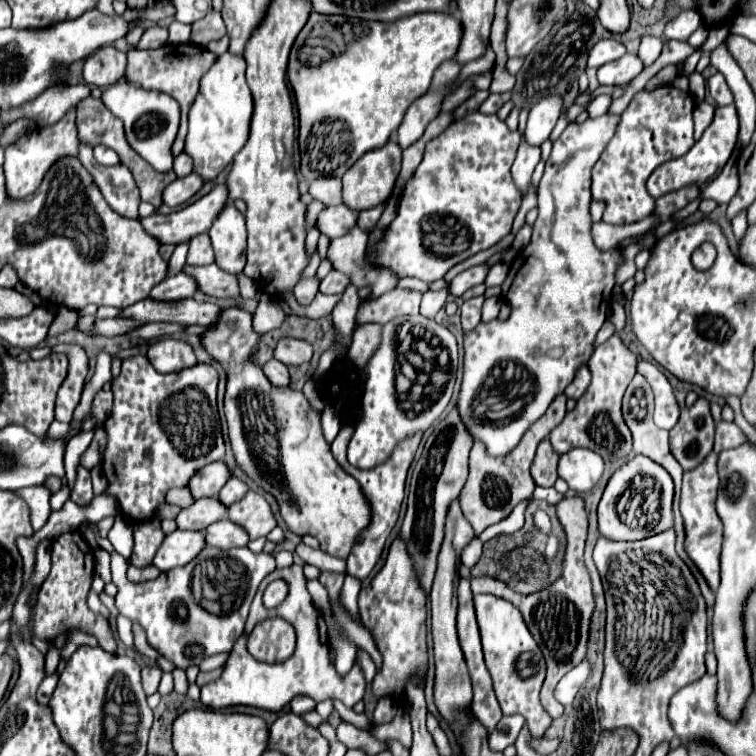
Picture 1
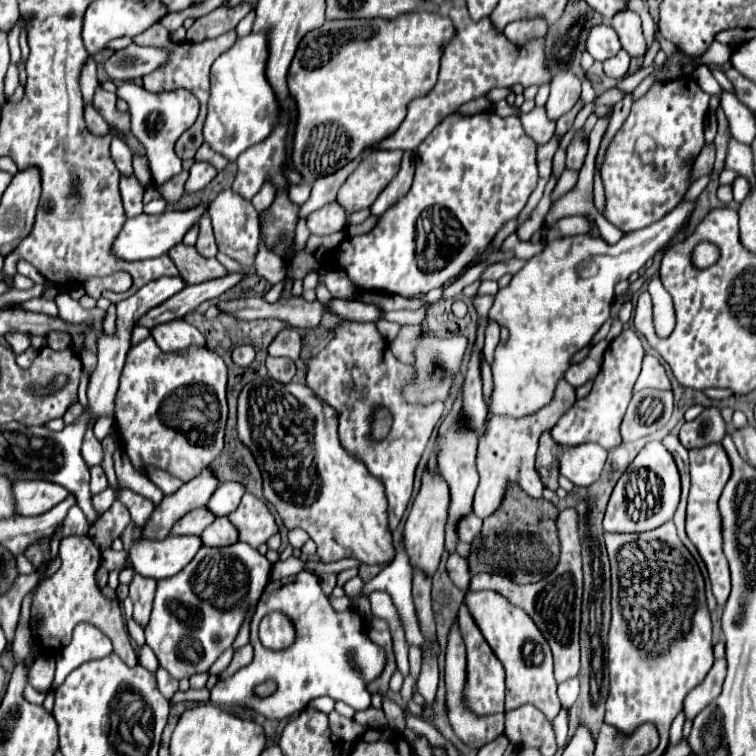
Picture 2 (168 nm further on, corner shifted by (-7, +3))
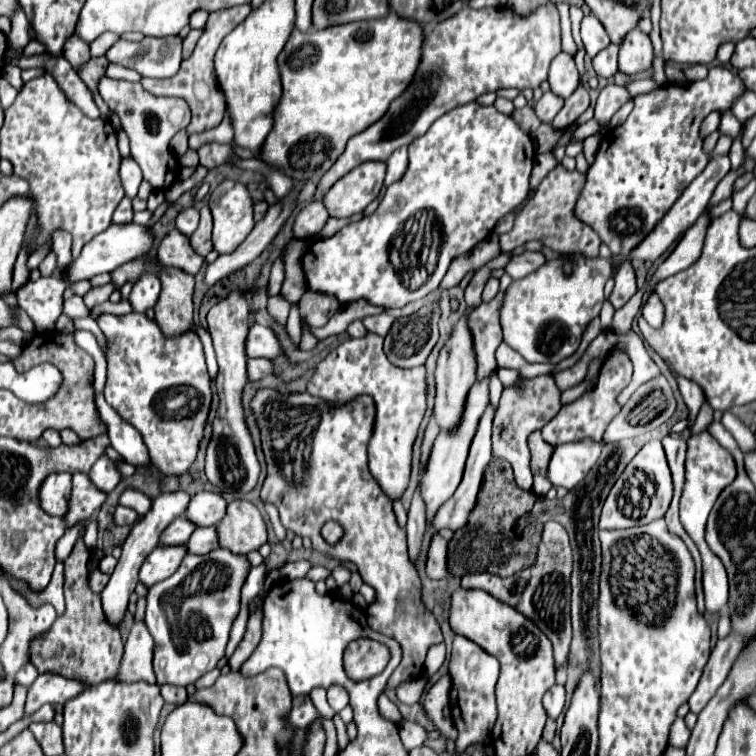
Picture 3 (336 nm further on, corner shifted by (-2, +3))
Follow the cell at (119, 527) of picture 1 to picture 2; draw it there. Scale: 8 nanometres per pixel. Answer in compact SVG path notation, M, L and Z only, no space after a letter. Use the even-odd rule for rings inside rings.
M169 534L167 540L151 542L151 540L137 540L131 546L131 560L137 574L163 580L175 576L185 568L195 552L201 548L201 540L197 536L173 536Z

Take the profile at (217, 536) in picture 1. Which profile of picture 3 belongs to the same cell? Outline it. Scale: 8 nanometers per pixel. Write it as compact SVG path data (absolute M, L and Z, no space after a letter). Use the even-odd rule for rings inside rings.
M208 526L208 528L196 528L194 534L190 536L190 540L186 542L186 548L190 554L208 554L214 548L218 548L218 532L216 526Z

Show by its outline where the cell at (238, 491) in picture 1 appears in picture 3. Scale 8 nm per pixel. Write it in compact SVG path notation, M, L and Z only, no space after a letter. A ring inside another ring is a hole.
M210 490L194 494L186 510L186 518L196 526L214 526L224 518L224 514L226 514L226 500L218 492Z

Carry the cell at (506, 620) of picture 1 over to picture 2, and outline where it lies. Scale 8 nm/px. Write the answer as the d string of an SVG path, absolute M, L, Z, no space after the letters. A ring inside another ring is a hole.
M467 592L465 606L473 616L475 624L479 626L483 638L507 670L505 710L515 710L523 704L533 704L545 714L547 720L553 720L561 710L557 698L557 682L553 678L553 658L551 648L535 626L535 622L521 608L511 606L507 598L495 592Z

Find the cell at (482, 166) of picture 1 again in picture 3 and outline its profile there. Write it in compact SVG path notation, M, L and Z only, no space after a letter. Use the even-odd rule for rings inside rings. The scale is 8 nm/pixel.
M470 102L470 104L464 104L464 106L458 106L450 112L446 112L444 116L440 116L432 126L430 130L420 136L418 140L414 140L410 146L408 146L408 158L410 158L410 164L408 164L408 170L406 174L402 176L402 180L394 182L380 206L376 208L374 214L370 216L364 216L362 220L358 222L352 222L348 226L344 226L340 232L336 232L332 238L326 238L326 240L318 240L310 246L310 250L304 254L302 258L302 266L304 266L304 276L306 276L306 284L310 290L314 292L326 292L326 294L334 294L340 304L346 304L346 302L354 302L354 300L368 300L370 304L376 304L376 306L382 306L386 310L390 308L402 308L414 300L420 300L424 296L428 296L432 290L438 288L438 284L442 282L448 266L452 264L454 258L470 252L480 240L484 240L496 226L496 222L500 218L504 218L508 212L512 212L530 192L530 186L528 186L528 180L530 180L530 172L532 172L532 164L534 164L534 144L532 144L532 138L514 124L514 120L502 112L498 112L494 106L480 106L476 102Z

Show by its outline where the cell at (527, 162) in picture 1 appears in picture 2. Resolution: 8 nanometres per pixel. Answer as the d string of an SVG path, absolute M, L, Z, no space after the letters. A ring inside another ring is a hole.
M537 106L537 108L531 110L529 114L521 114L521 122L523 122L525 132L527 132L537 144L545 144L545 142L551 140L551 136L555 134L555 120L547 118L545 106Z

